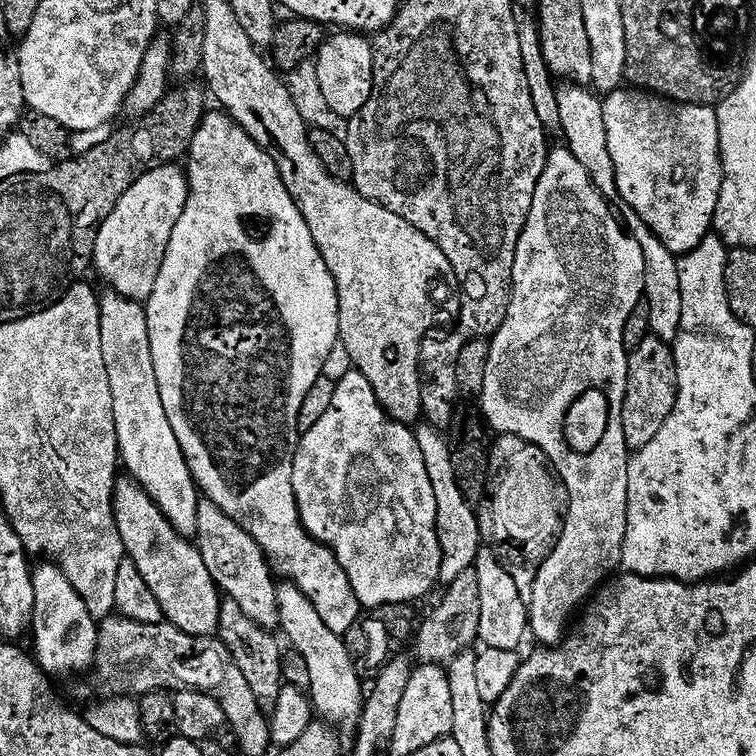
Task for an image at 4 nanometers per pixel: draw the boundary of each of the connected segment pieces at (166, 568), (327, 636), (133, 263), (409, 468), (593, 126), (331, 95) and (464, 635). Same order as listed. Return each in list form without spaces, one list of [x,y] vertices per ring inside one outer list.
[[[131,478],[116,481],[116,493],[112,499],[118,534],[122,534],[122,546],[127,559],[138,566],[138,572],[158,598],[167,623],[191,636],[215,637],[220,631],[220,601],[222,593],[216,587],[206,562],[202,562],[200,549],[187,537],[180,536],[162,510]]]
[[[284,582],[277,587],[278,610],[280,611],[279,631],[288,635],[291,651],[302,654],[306,658],[306,666],[310,666],[310,686],[307,691],[315,715],[321,721],[327,722],[341,733],[355,733],[360,726],[360,712],[364,709],[366,699],[365,689],[360,689],[362,677],[356,672],[354,662],[344,645],[344,638],[334,634],[318,610],[298,590],[298,586],[291,582]]]
[[[175,163],[164,164],[149,172],[141,174],[132,182],[130,190],[122,194],[118,206],[102,222],[102,226],[96,231],[96,245],[92,262],[94,272],[108,283],[111,291],[125,296],[127,300],[147,302],[154,290],[154,282],[158,282],[158,274],[162,270],[162,262],[166,258],[166,246],[170,246],[170,234],[174,226],[178,226],[178,218],[182,218],[182,210],[186,210],[186,198],[188,197],[188,178],[183,167]]]
[[[349,370],[344,377],[336,380],[334,402],[330,402],[330,410],[314,422],[300,437],[294,458],[294,498],[298,502],[298,514],[304,528],[319,544],[325,544],[338,558],[342,570],[346,570],[346,578],[350,586],[354,586],[354,594],[365,609],[386,606],[387,604],[412,604],[420,600],[432,587],[440,584],[442,570],[442,546],[438,542],[438,502],[434,502],[434,486],[430,486],[430,474],[426,474],[426,458],[422,458],[422,450],[418,450],[415,431],[407,424],[399,424],[391,419],[378,402],[374,394],[374,386],[366,382],[366,378],[358,371]]]
[[[564,82],[557,87],[558,114],[560,129],[565,136],[566,146],[582,162],[586,174],[594,182],[594,186],[609,202],[620,200],[618,178],[614,174],[614,158],[610,158],[610,142],[606,142],[606,118],[601,97],[587,87],[571,82]]]
[[[340,30],[335,33],[337,36],[329,35],[320,46],[320,51],[314,57],[316,64],[316,84],[320,87],[320,96],[328,103],[328,108],[336,116],[351,118],[366,106],[366,102],[372,93],[374,82],[374,58],[372,57],[372,45],[363,35],[351,30]]]
[[[475,567],[465,570],[459,578],[454,578],[443,589],[444,597],[440,605],[419,621],[414,633],[416,644],[415,659],[420,664],[439,664],[447,666],[458,654],[469,651],[480,638],[480,623],[482,622],[482,594],[478,587],[478,574]]]

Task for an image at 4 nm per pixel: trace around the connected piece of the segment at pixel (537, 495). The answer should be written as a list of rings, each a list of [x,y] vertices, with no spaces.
[[[497,435],[495,437],[490,448],[488,466],[492,471],[488,481],[488,491],[478,505],[480,535],[483,543],[491,548],[492,553],[502,562],[506,574],[514,578],[514,586],[518,586],[522,598],[527,602],[532,599],[534,578],[538,578],[538,570],[542,562],[552,551],[554,532],[548,528],[557,527],[558,516],[556,520],[555,512],[559,508],[561,511],[567,505],[568,491],[560,483],[560,477],[549,464],[543,450],[517,436]]]

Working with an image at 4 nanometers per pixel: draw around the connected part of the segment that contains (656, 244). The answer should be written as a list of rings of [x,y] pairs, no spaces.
[[[623,202],[617,203],[617,205],[614,208],[617,217],[622,221],[628,235],[634,237],[638,246],[642,246],[642,258],[646,258],[644,299],[647,300],[650,310],[648,331],[662,342],[675,345],[676,335],[682,326],[682,282],[678,282],[680,261],[670,250],[666,250],[666,246],[662,246],[662,242],[652,233],[650,226],[646,226],[646,222],[642,222],[642,218],[638,218],[634,206]]]

